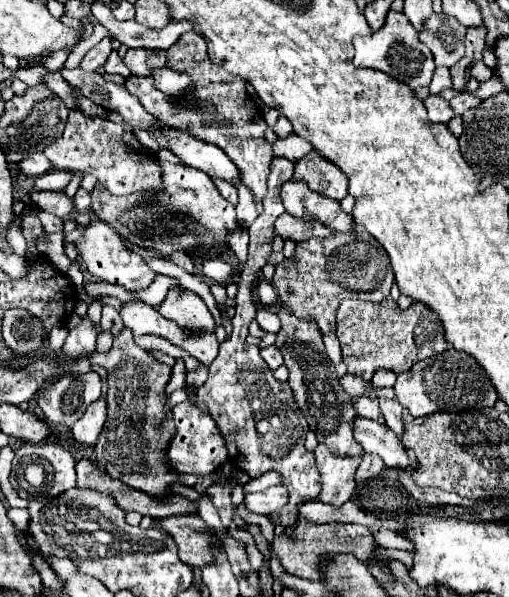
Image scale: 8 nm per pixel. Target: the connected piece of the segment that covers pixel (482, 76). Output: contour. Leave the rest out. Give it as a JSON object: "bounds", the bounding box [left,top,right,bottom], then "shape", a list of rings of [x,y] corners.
{"bounds":[470,61,492,81],"shape":[[[478,61],[476,65],[472,65],[470,75],[472,75],[474,79],[478,79],[478,81],[488,81],[488,79],[492,77],[492,69],[490,69],[490,67],[486,67],[482,61]]]}

